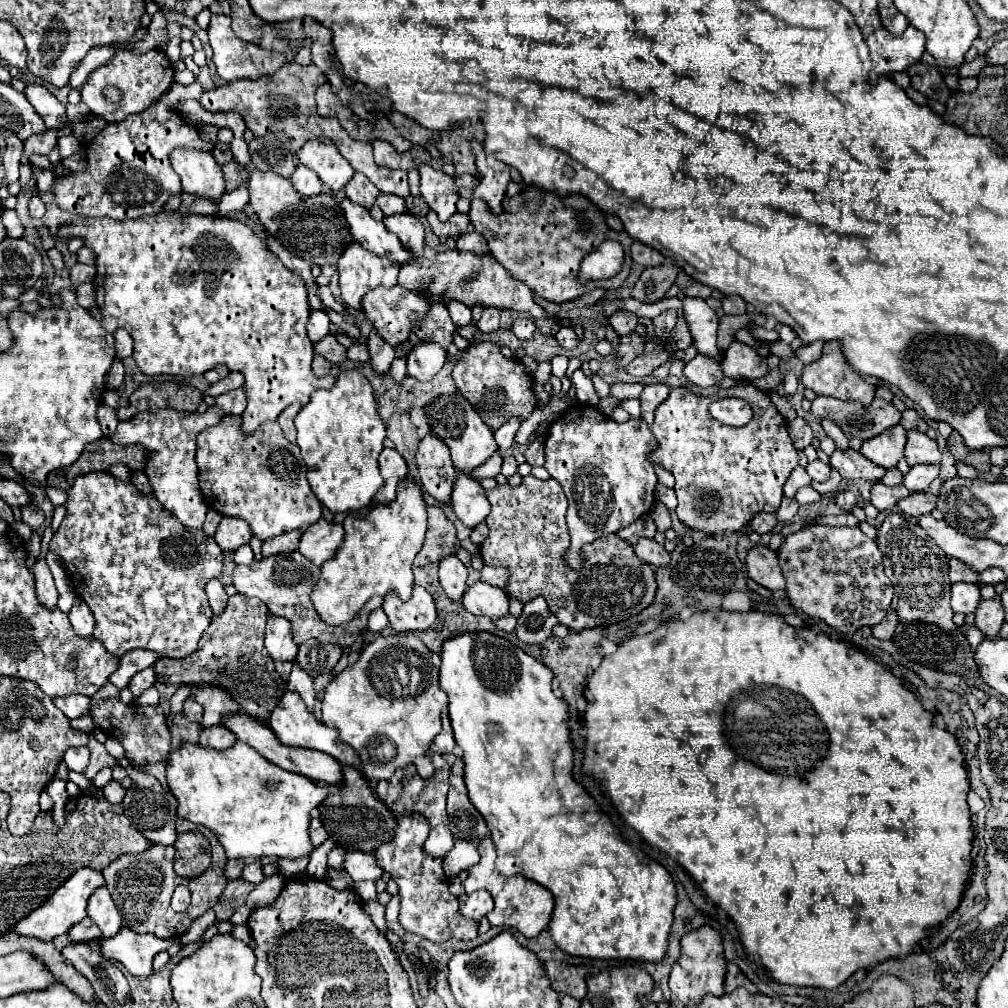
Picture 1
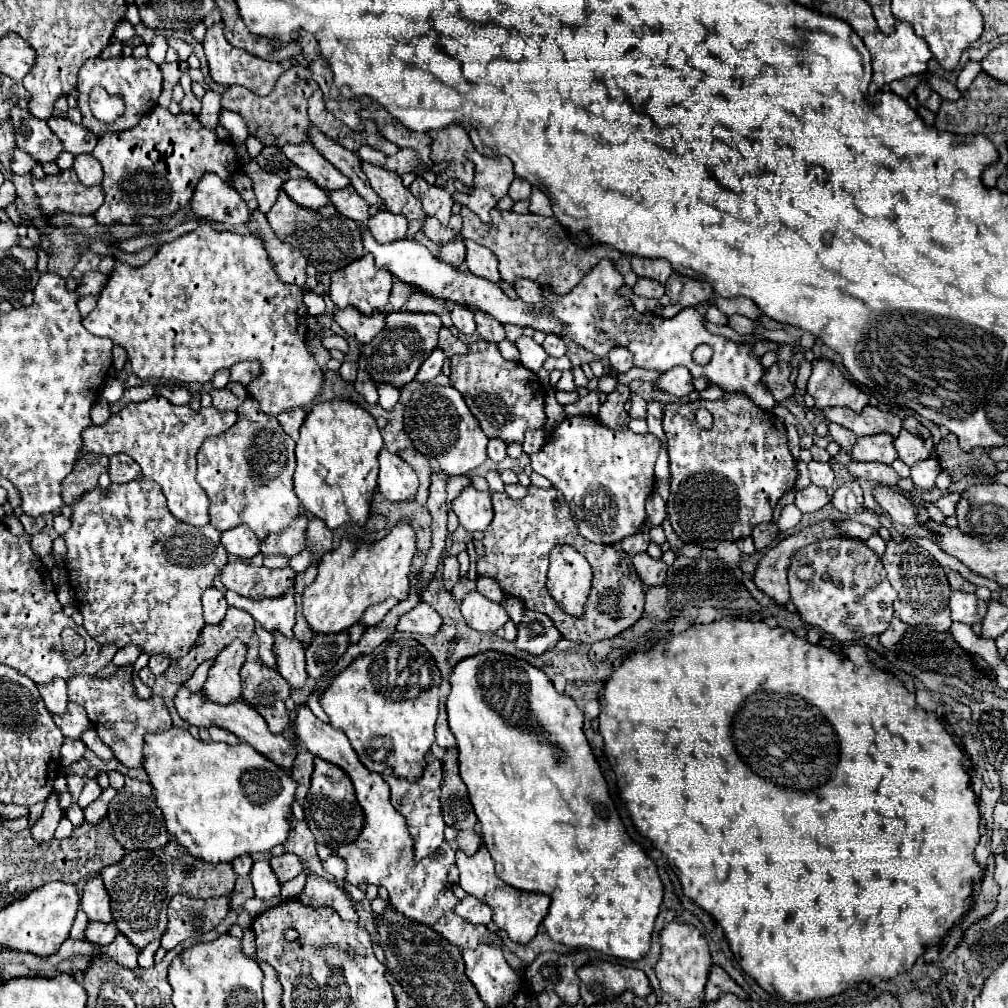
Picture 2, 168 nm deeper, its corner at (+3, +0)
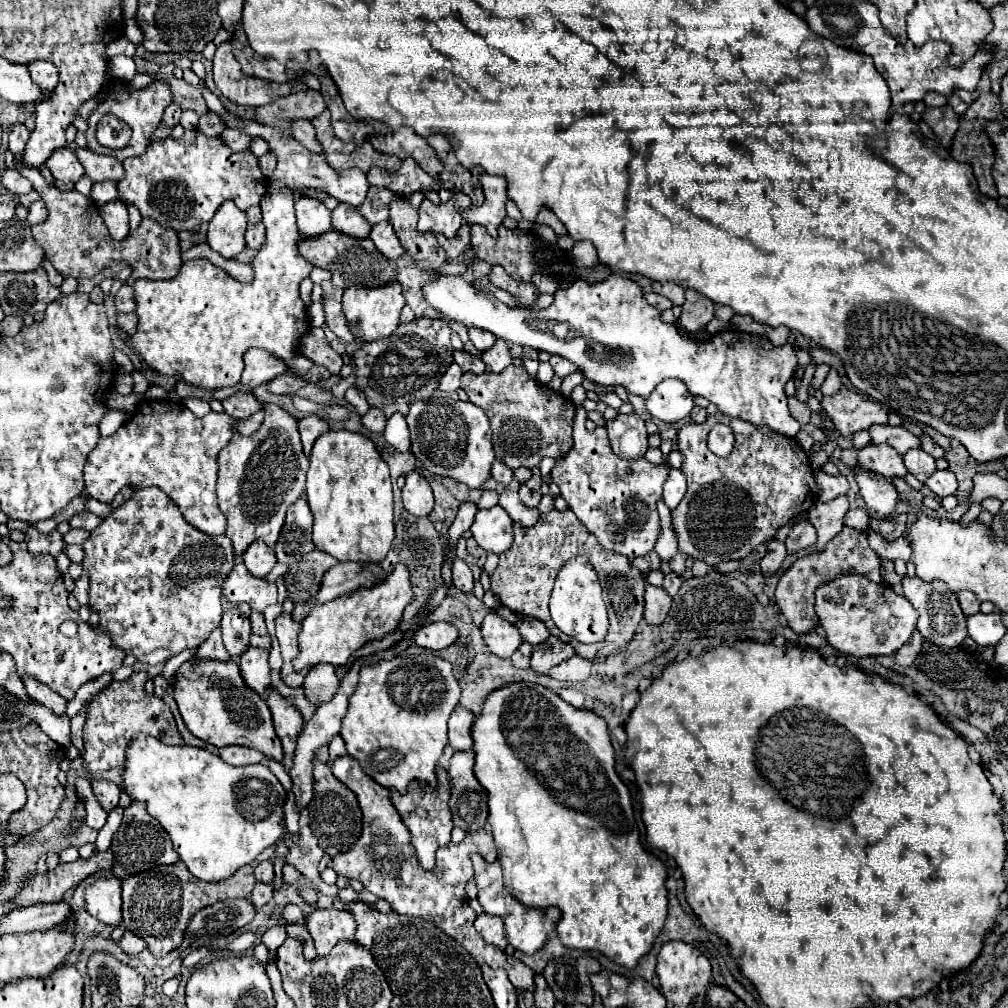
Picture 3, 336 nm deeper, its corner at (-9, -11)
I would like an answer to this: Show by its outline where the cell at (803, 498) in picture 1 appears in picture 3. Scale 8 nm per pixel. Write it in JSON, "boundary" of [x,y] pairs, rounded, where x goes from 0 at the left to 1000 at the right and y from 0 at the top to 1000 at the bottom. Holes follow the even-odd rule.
{"boundary":[[[843,505],[837,513],[837,521],[851,527],[859,527],[863,523],[863,511],[859,509],[859,505]]]}

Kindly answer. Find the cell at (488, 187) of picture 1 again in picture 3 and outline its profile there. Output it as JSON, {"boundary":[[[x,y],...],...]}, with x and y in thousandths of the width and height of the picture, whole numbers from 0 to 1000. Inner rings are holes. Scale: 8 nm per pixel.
{"boundary":[[[480,174],[476,176],[476,184],[480,188],[480,203],[476,205],[466,205],[462,211],[460,211],[460,219],[464,221],[472,221],[472,223],[478,223],[488,235],[492,235],[492,229],[494,225],[498,223],[498,217],[502,215],[502,207],[500,207],[500,201],[502,201],[502,189],[494,188],[492,186],[492,180],[494,182],[502,182],[498,176],[490,176],[490,174]]]}

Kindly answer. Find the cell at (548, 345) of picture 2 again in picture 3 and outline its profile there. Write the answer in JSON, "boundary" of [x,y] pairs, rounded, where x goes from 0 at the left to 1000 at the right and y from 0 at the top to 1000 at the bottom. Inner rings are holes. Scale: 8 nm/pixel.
{"boundary":[[[548,352],[548,354],[546,354],[546,362],[548,362],[550,370],[552,370],[556,376],[560,376],[560,374],[567,372],[569,368],[573,368],[569,360],[565,360],[563,356],[558,356],[558,354],[554,354],[554,352]]]}

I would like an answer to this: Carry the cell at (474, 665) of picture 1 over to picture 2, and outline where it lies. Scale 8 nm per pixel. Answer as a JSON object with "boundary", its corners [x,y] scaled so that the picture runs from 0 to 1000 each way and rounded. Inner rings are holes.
{"boundary":[[[488,645],[488,647],[476,647],[474,651],[464,651],[464,655],[456,655],[456,659],[452,659],[452,663],[448,663],[446,687],[442,690],[442,704],[444,704],[446,724],[454,736],[456,772],[460,774],[460,778],[464,782],[466,796],[468,796],[470,806],[478,817],[480,837],[492,855],[492,869],[514,883],[538,885],[538,887],[544,887],[548,891],[540,921],[550,935],[560,937],[563,940],[573,940],[573,942],[591,942],[591,944],[619,950],[619,952],[635,952],[637,948],[641,948],[645,944],[645,937],[647,937],[649,915],[655,907],[655,897],[659,893],[659,879],[657,879],[657,873],[653,869],[649,853],[645,853],[637,845],[637,841],[633,837],[629,837],[623,831],[623,827],[619,825],[619,819],[615,815],[611,800],[609,800],[607,792],[603,790],[603,780],[595,768],[595,762],[587,750],[587,744],[583,740],[579,726],[577,726],[579,708],[571,700],[571,696],[565,690],[554,688],[550,685],[550,679],[546,677],[546,673],[536,663],[524,659],[518,653]]]}

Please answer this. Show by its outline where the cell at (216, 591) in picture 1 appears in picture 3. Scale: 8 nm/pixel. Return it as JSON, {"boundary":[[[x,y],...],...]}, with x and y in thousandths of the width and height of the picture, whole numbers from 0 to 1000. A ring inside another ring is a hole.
{"boundary":[[[232,602],[232,604],[222,608],[218,622],[220,622],[222,642],[226,644],[226,648],[230,652],[240,650],[248,640],[248,616],[246,616],[246,612],[242,608],[238,608],[236,602]]]}

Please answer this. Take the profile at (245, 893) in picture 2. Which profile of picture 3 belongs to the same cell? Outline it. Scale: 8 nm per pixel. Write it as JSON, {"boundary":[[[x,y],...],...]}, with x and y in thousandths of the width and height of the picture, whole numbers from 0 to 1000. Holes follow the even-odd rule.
{"boundary":[[[254,876],[252,884],[250,884],[250,896],[252,896],[252,900],[254,902],[262,900],[270,892],[270,884],[272,884],[270,878],[266,878],[266,876]]]}

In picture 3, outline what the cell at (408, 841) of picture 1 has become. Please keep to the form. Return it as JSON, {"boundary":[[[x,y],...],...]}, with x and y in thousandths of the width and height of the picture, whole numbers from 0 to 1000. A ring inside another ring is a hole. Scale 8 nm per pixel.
{"boundary":[[[337,751],[329,759],[329,767],[337,777],[341,777],[347,785],[351,785],[355,799],[359,803],[359,828],[353,834],[353,840],[349,844],[343,844],[341,848],[331,848],[327,858],[335,868],[355,872],[363,884],[371,886],[377,892],[383,892],[389,898],[389,904],[397,908],[409,908],[421,914],[431,916],[437,924],[440,924],[444,930],[452,932],[470,951],[474,957],[482,955],[486,959],[500,959],[506,967],[506,975],[520,983],[530,983],[530,965],[526,959],[522,959],[518,953],[504,949],[498,941],[484,938],[474,924],[470,922],[472,906],[464,898],[464,890],[460,886],[462,876],[468,872],[470,862],[466,856],[466,848],[474,844],[482,854],[492,854],[494,845],[486,824],[466,824],[462,826],[462,832],[456,838],[446,836],[440,842],[435,842],[433,846],[433,858],[431,862],[423,864],[417,860],[411,848],[411,840],[407,836],[407,826],[403,818],[399,816],[397,809],[391,805],[387,787],[383,781],[377,781],[373,775],[369,775],[357,759],[353,759],[351,753]]]}

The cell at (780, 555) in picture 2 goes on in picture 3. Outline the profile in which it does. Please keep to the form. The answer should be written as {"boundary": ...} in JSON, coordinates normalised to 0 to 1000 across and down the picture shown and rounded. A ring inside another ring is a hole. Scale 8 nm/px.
{"boundary":[[[837,523],[835,529],[829,531],[815,549],[804,549],[804,551],[792,555],[780,568],[776,568],[772,582],[770,582],[770,600],[774,602],[774,608],[782,614],[782,622],[790,630],[804,628],[812,622],[812,614],[810,614],[810,606],[808,606],[808,586],[813,578],[821,578],[829,570],[835,570],[835,568],[849,568],[849,570],[857,570],[863,576],[875,578],[873,555],[869,551],[869,547],[863,545],[861,531],[857,527]]]}

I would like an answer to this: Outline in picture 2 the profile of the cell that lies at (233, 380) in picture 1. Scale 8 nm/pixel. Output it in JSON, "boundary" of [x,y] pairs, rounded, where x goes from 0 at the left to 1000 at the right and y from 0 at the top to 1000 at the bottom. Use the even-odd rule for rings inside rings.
{"boundary":[[[238,359],[228,365],[228,377],[238,379],[238,381],[248,381],[248,377],[258,369],[258,363],[252,359]]]}

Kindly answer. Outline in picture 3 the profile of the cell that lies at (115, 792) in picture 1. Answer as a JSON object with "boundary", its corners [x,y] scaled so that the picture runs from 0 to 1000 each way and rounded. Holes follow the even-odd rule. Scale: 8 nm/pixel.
{"boundary":[[[93,773],[90,776],[90,780],[99,799],[106,807],[117,800],[120,787],[120,783],[117,779],[104,773]]]}

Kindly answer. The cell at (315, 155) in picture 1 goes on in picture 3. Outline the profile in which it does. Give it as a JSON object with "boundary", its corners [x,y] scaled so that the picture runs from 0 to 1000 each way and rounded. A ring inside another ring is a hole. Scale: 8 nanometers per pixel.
{"boundary":[[[202,88],[202,100],[204,100],[204,106],[208,110],[212,110],[214,114],[218,114],[224,122],[224,126],[232,126],[232,128],[238,128],[242,130],[244,134],[254,134],[254,136],[260,136],[266,144],[268,144],[268,150],[274,154],[276,158],[276,166],[272,168],[270,172],[270,184],[274,186],[274,189],[280,189],[280,188],[286,188],[288,191],[296,191],[296,189],[302,189],[302,188],[315,188],[315,189],[321,189],[325,191],[327,195],[335,197],[337,201],[345,201],[349,205],[355,205],[361,197],[363,197],[363,191],[367,188],[367,182],[363,178],[363,172],[357,170],[357,168],[343,168],[343,170],[337,170],[333,172],[319,154],[313,154],[310,150],[306,150],[302,144],[294,142],[294,138],[290,134],[282,134],[282,130],[272,130],[272,126],[262,126],[260,122],[254,122],[254,120],[244,120],[244,118],[238,118],[234,116],[232,112],[224,110],[222,104],[218,102],[218,98],[208,90],[208,88]]]}

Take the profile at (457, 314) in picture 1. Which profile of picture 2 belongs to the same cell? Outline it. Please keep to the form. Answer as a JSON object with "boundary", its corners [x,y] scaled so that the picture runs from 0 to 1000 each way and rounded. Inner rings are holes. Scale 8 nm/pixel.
{"boundary":[[[450,302],[446,306],[446,313],[450,323],[458,329],[458,331],[470,331],[472,329],[472,319],[470,319],[470,310],[466,306],[460,306],[458,302]]]}

